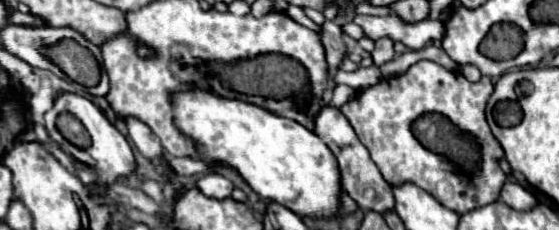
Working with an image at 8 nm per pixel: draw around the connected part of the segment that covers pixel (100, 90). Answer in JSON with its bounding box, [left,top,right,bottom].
[86,71,109,96]

